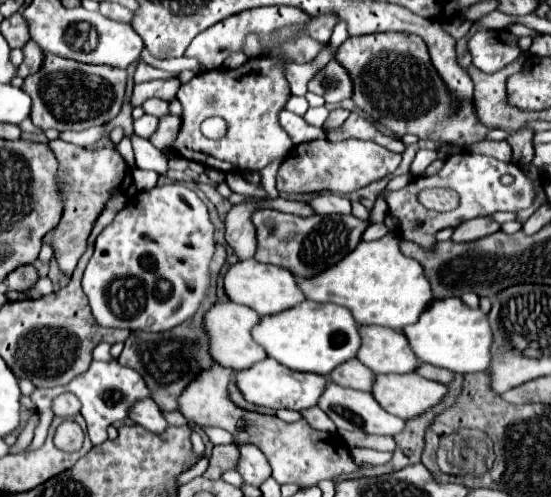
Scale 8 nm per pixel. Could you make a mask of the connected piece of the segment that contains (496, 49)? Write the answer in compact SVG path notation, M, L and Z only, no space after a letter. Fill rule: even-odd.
M478 30L470 42L472 64L482 72L498 72L520 56L518 38L508 30Z

